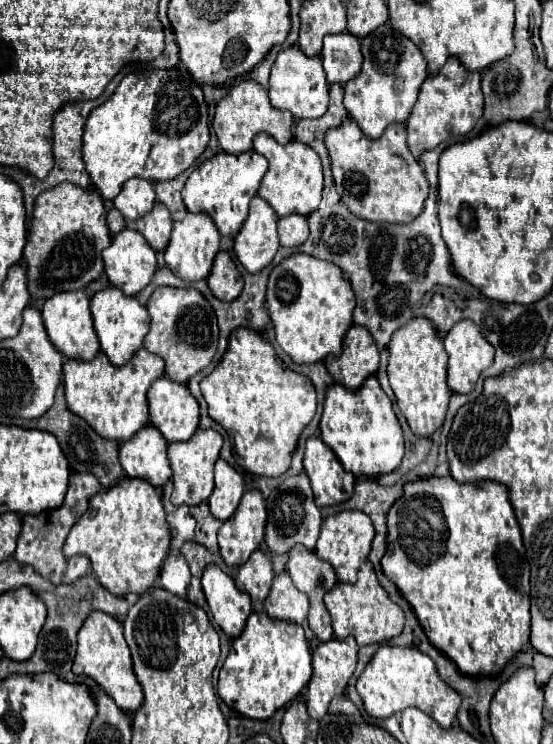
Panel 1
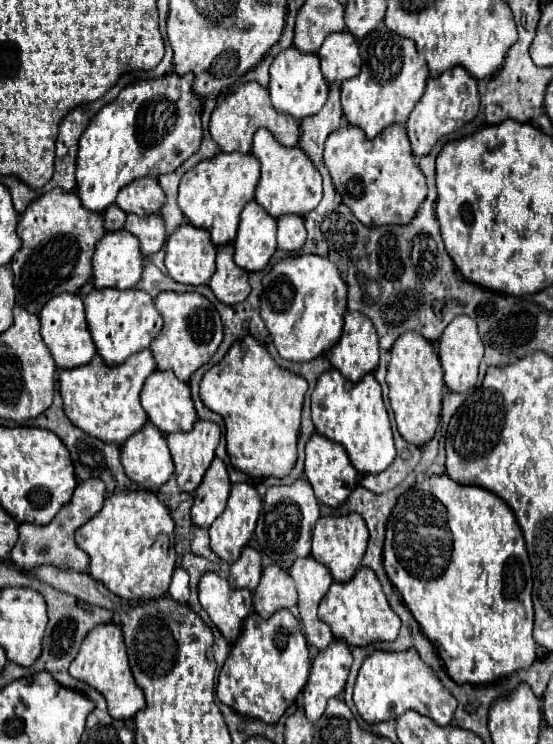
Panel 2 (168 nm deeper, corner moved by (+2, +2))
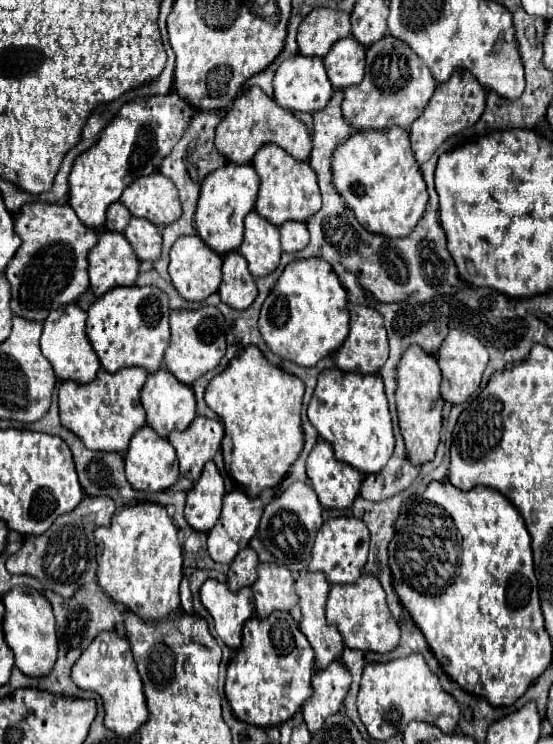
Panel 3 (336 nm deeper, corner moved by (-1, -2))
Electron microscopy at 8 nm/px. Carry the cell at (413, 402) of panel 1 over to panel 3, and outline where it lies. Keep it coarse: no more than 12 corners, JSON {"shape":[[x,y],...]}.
{"shape":[[409,347],[397,417],[411,465],[435,457],[443,399],[437,359]]}

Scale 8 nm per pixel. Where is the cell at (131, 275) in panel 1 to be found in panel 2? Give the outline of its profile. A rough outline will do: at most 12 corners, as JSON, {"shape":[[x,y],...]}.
{"shape":[[106,233],[92,257],[98,289],[132,289],[144,271],[138,239]]}

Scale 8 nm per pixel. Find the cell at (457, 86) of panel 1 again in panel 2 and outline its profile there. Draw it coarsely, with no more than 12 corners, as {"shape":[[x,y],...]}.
{"shape":[[464,67],[430,77],[410,113],[416,157],[478,113],[476,79]]}

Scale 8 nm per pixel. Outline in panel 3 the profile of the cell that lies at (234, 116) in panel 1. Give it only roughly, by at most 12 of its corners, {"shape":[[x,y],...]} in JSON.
{"shape":[[259,87],[233,101],[215,131],[225,159],[251,163],[279,145],[297,161],[313,149],[307,127]]}

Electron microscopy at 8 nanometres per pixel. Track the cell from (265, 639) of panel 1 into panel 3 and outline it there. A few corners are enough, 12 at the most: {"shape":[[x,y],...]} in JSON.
{"shape":[[285,611],[251,617],[227,667],[235,717],[277,727],[313,695],[313,649]]}

